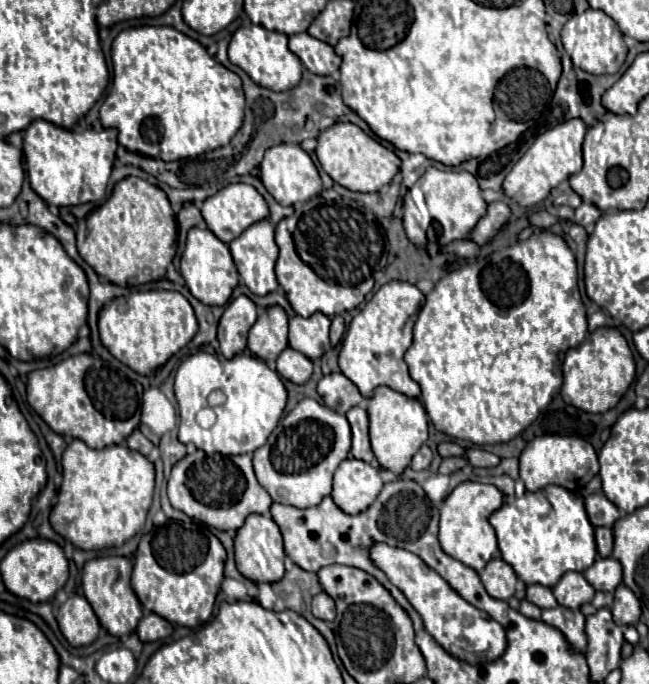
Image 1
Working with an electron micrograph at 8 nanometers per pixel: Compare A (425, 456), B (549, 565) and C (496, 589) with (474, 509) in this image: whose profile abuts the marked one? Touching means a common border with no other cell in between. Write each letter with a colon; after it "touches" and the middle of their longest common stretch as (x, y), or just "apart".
A: apart
B: touches (494, 528)
C: touches (486, 563)

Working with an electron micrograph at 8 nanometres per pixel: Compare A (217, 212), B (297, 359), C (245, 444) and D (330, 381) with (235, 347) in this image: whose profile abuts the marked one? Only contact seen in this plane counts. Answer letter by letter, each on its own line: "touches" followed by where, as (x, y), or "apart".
A: apart
B: apart
C: touches (231, 356)
D: apart

